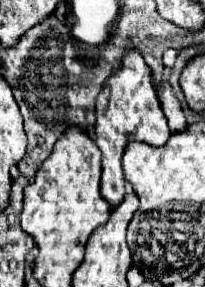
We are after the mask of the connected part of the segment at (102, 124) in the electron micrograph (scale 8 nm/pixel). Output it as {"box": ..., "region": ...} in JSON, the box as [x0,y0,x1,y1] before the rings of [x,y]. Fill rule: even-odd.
{"box":[96,48,170,206],"region":[[[128,48],[120,60],[120,66],[104,82],[96,98],[96,144],[102,152],[102,196],[110,206],[118,206],[124,192],[122,178],[122,154],[130,140],[148,142],[154,146],[166,144],[170,128],[162,112],[156,86],[152,82],[152,72],[144,62],[142,54],[134,48]]]}

